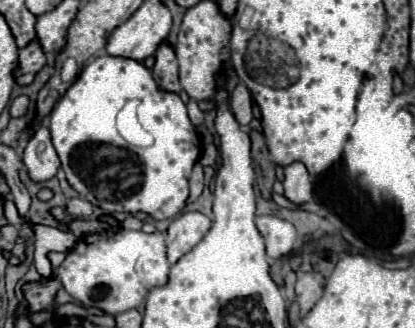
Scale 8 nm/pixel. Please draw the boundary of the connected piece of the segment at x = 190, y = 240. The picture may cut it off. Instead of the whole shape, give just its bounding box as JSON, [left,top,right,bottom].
[167,212,211,264]

